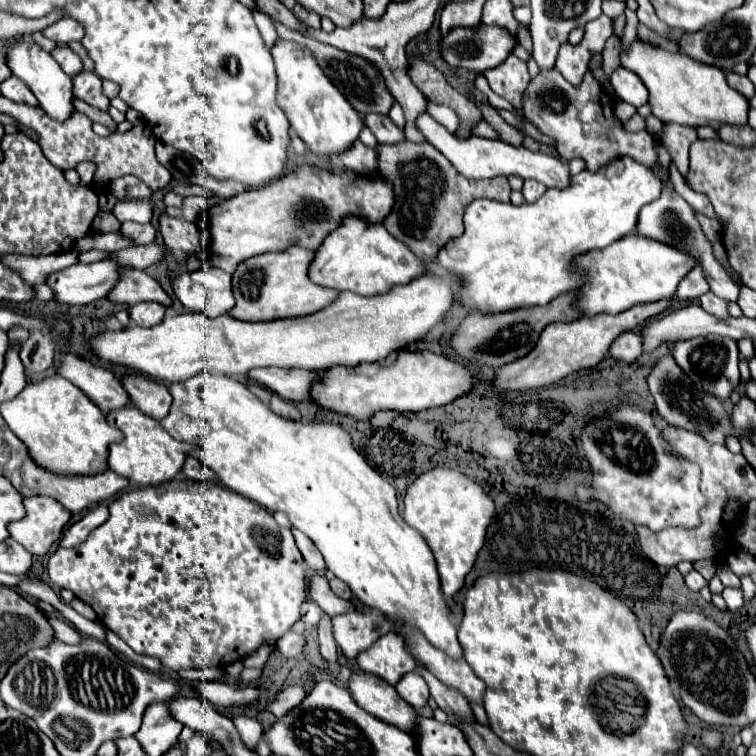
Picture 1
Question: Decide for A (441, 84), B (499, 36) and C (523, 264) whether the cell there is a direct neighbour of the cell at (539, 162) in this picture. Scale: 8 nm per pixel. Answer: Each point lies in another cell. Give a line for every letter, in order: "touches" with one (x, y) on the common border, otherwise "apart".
A: touches (462, 137)
B: apart
C: touches (559, 187)

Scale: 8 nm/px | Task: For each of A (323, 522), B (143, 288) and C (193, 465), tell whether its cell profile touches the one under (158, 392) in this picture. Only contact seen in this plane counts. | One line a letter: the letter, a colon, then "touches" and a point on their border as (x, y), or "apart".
A: touches (170, 404)
B: apart
C: apart

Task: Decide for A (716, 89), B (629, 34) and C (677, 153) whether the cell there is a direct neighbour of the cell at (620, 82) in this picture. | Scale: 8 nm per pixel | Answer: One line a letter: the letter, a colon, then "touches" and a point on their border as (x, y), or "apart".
A: touches (639, 80)
B: apart
C: apart

